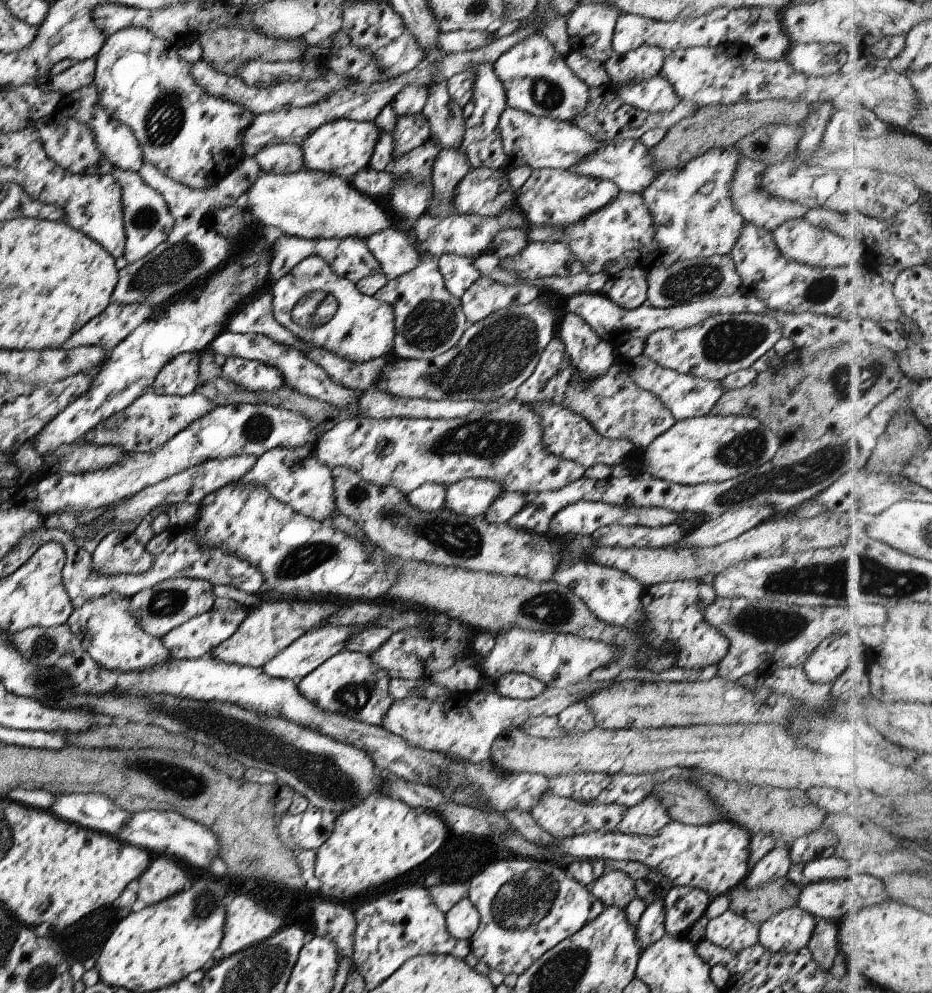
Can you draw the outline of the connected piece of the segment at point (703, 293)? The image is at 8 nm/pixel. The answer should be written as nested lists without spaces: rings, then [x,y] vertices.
[[[712,255],[673,262],[667,268],[651,268],[646,272],[646,303],[653,308],[670,308],[697,298],[716,298],[742,290],[731,256]]]

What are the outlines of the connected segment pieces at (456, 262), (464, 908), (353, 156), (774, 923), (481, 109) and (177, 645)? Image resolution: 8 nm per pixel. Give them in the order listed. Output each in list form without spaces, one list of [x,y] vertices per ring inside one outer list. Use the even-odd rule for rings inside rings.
[[[441,254],[437,267],[443,280],[445,290],[457,299],[480,278],[479,271],[473,268],[475,257],[457,256],[457,254]]]
[[[467,898],[459,900],[444,914],[447,933],[455,940],[467,940],[478,928],[479,916]]]
[[[339,118],[331,122],[323,122],[301,142],[300,150],[304,169],[312,169],[335,174],[344,180],[349,180],[355,172],[368,168],[378,129],[372,122],[354,122]]]
[[[796,905],[781,910],[758,926],[758,944],[769,952],[792,952],[806,947],[816,918]]]
[[[479,64],[475,66],[474,70],[475,80],[473,80],[472,96],[461,110],[464,118],[464,130],[460,147],[467,156],[470,169],[478,167],[501,169],[501,164],[504,163],[506,157],[498,131],[498,119],[501,112],[506,108],[504,90],[501,82],[497,80],[497,76],[494,74],[493,66]]]
[[[243,607],[233,610],[233,612],[212,608],[208,612],[199,614],[199,616],[189,618],[187,622],[183,622],[180,626],[167,632],[167,634],[160,639],[161,644],[167,648],[170,659],[197,660],[197,658],[201,658],[201,656],[210,654],[211,650],[217,647],[217,644],[221,644],[221,642],[225,642],[225,640],[229,639],[229,636],[239,628],[239,624],[243,622],[243,618],[247,616],[248,611],[249,610]]]

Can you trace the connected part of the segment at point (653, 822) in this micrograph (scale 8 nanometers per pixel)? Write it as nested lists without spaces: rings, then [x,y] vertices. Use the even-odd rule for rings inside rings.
[[[648,793],[635,806],[627,807],[616,827],[621,834],[653,834],[668,824],[671,818],[667,816],[665,806],[657,798],[657,794]]]

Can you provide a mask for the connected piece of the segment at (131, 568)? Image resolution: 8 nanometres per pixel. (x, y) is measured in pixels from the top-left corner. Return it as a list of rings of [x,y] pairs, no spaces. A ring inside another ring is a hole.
[[[110,532],[101,539],[90,555],[91,570],[101,576],[141,574],[151,568],[153,556],[135,540],[134,532]]]

